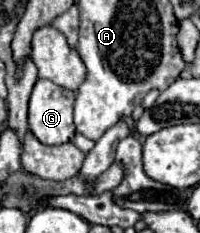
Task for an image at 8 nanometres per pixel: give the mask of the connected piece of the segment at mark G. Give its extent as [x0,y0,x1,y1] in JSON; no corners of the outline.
[28,80,76,144]

